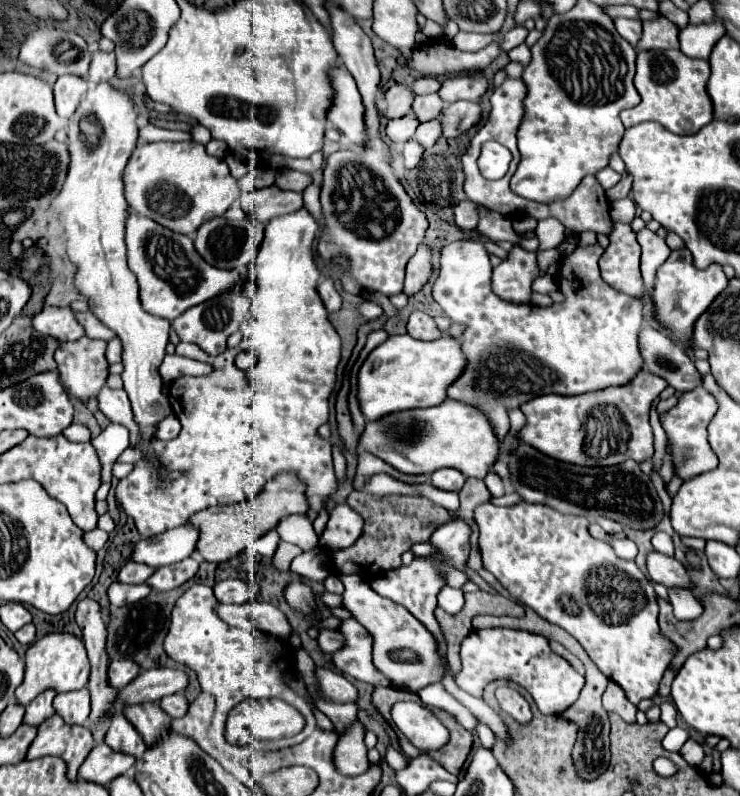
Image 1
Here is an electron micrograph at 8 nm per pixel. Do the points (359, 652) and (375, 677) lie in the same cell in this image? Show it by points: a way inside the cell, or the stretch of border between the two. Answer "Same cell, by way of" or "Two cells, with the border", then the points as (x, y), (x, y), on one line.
Same cell, by way of (363, 666)

